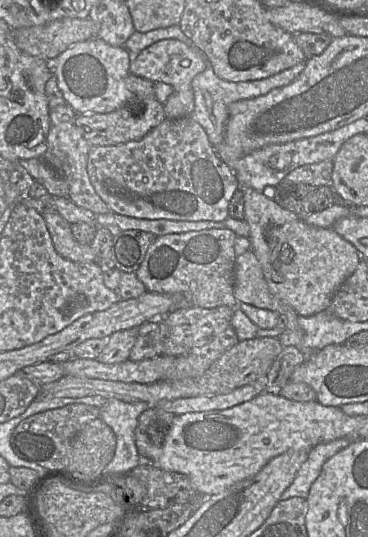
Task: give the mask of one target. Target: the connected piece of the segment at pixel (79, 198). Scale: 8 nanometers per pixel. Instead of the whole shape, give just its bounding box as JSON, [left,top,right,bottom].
[43,105,110,214]

